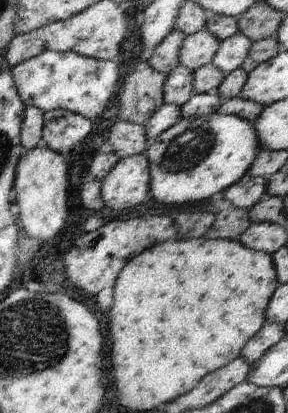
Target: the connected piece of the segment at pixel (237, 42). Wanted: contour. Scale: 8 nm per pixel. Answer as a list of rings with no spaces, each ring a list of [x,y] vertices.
[[[239,31],[229,38],[223,39],[213,57],[212,64],[225,75],[232,73],[232,71],[241,67],[252,42]]]

